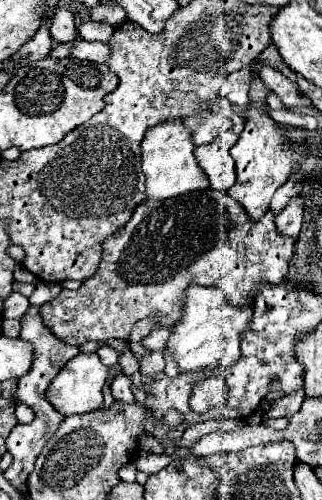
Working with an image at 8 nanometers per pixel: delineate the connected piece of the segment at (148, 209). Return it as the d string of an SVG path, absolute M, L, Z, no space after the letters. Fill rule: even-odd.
M215 189L179 195L161 203L147 201L133 211L133 217L119 233L103 243L103 259L97 273L91 279L85 279L79 291L63 289L55 299L43 303L39 315L51 333L69 345L83 345L87 341L107 343L109 339L127 341L139 319L157 319L157 329L175 325L189 283L221 287L233 307L245 307L247 303L253 305L263 283L283 283L293 259L293 243L293 239L277 235L273 213L267 211L257 223L251 223L239 203L227 197L227 193Z

